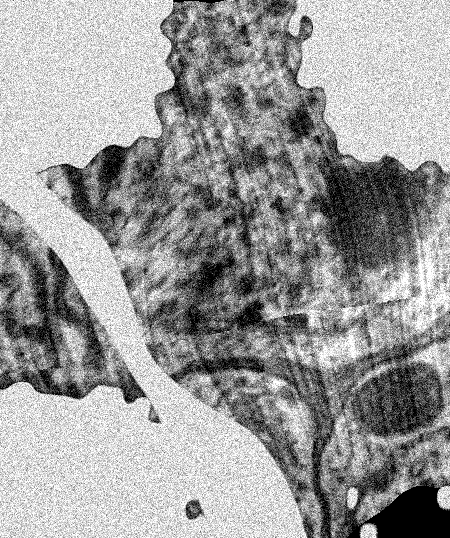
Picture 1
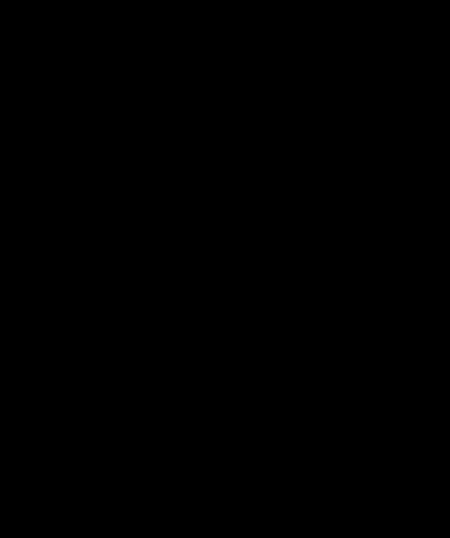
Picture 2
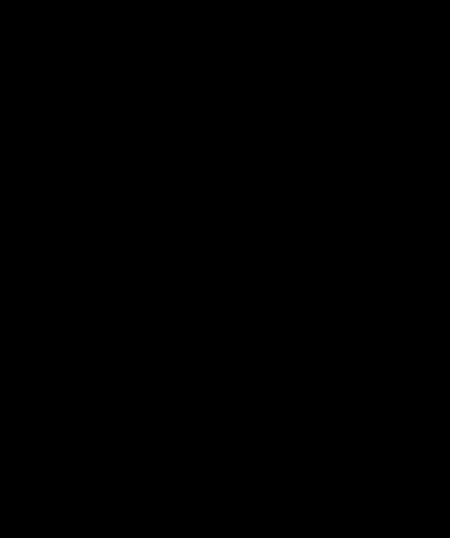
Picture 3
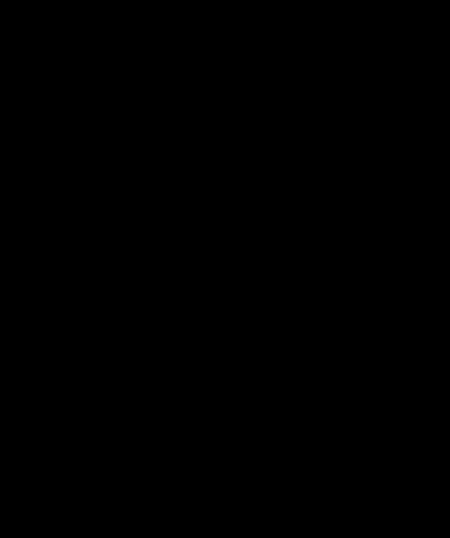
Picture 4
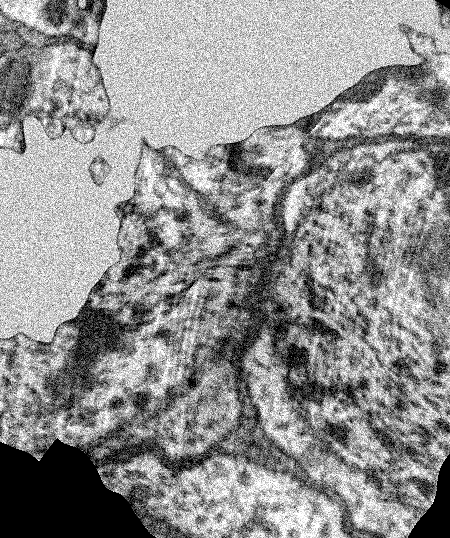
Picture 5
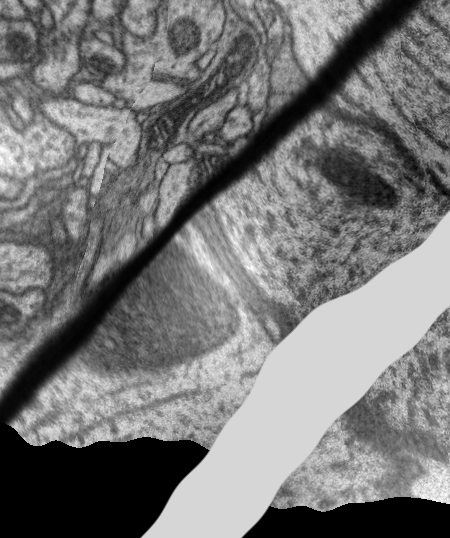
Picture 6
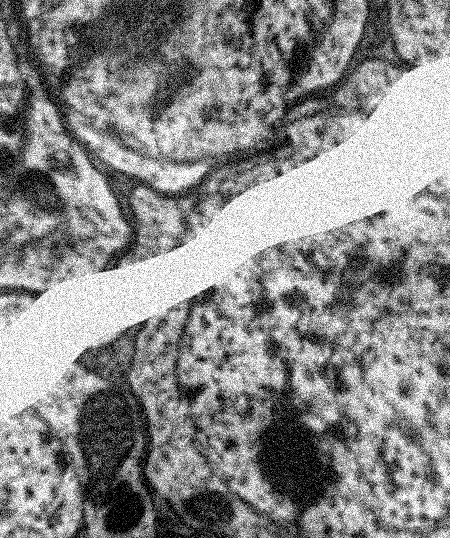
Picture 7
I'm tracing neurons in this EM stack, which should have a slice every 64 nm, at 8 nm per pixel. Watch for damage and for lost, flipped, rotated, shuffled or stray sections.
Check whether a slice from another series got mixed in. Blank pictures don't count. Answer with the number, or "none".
6

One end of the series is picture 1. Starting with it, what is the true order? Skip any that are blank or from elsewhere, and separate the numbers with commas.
1, 7, 5

